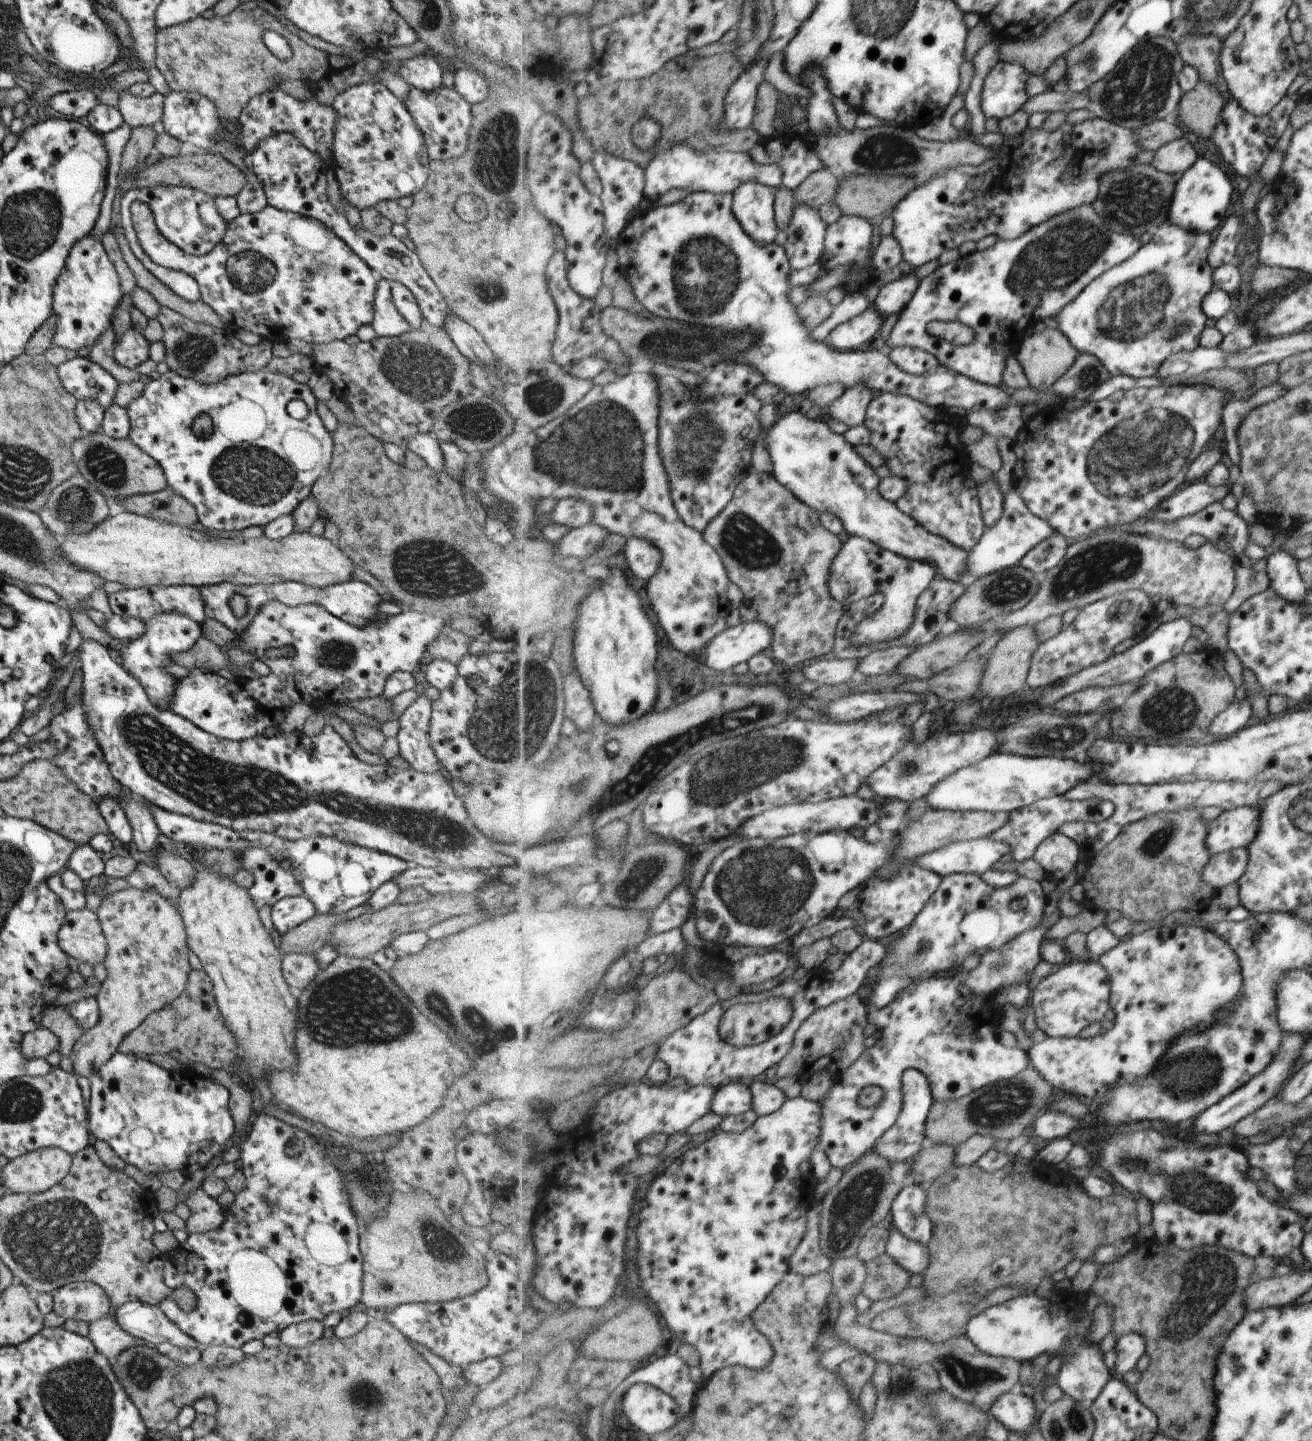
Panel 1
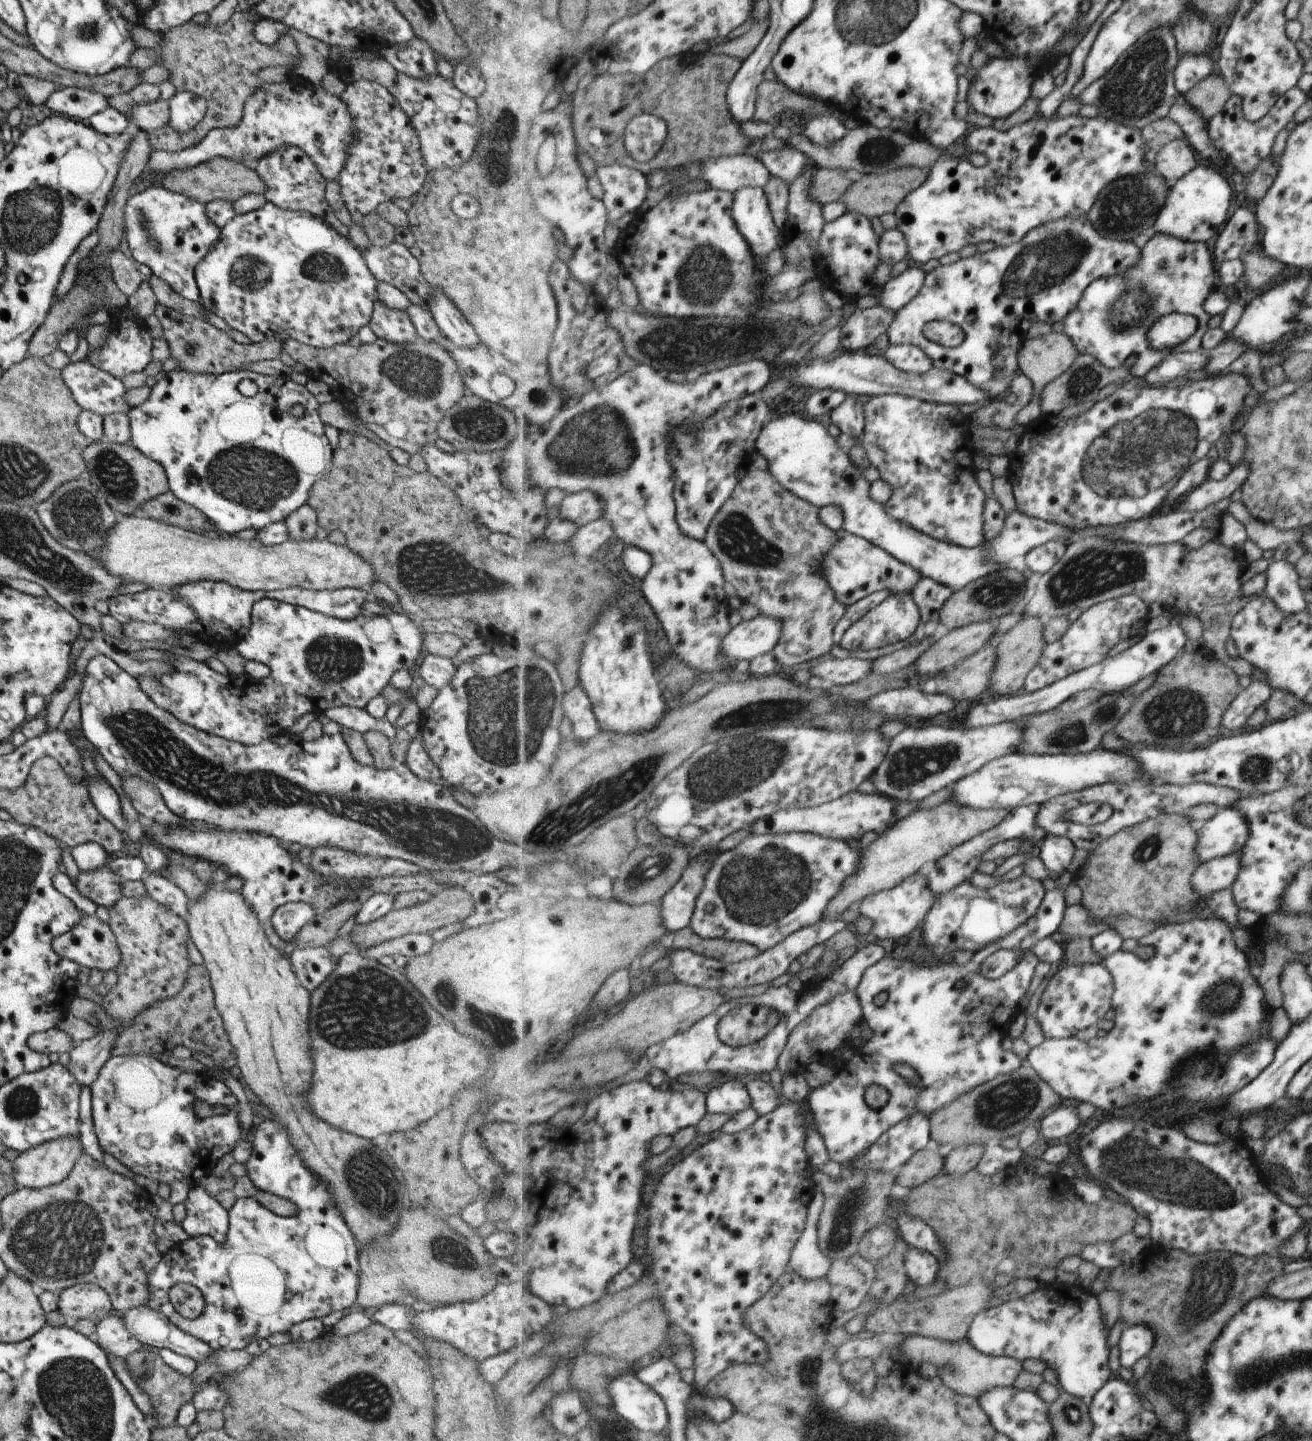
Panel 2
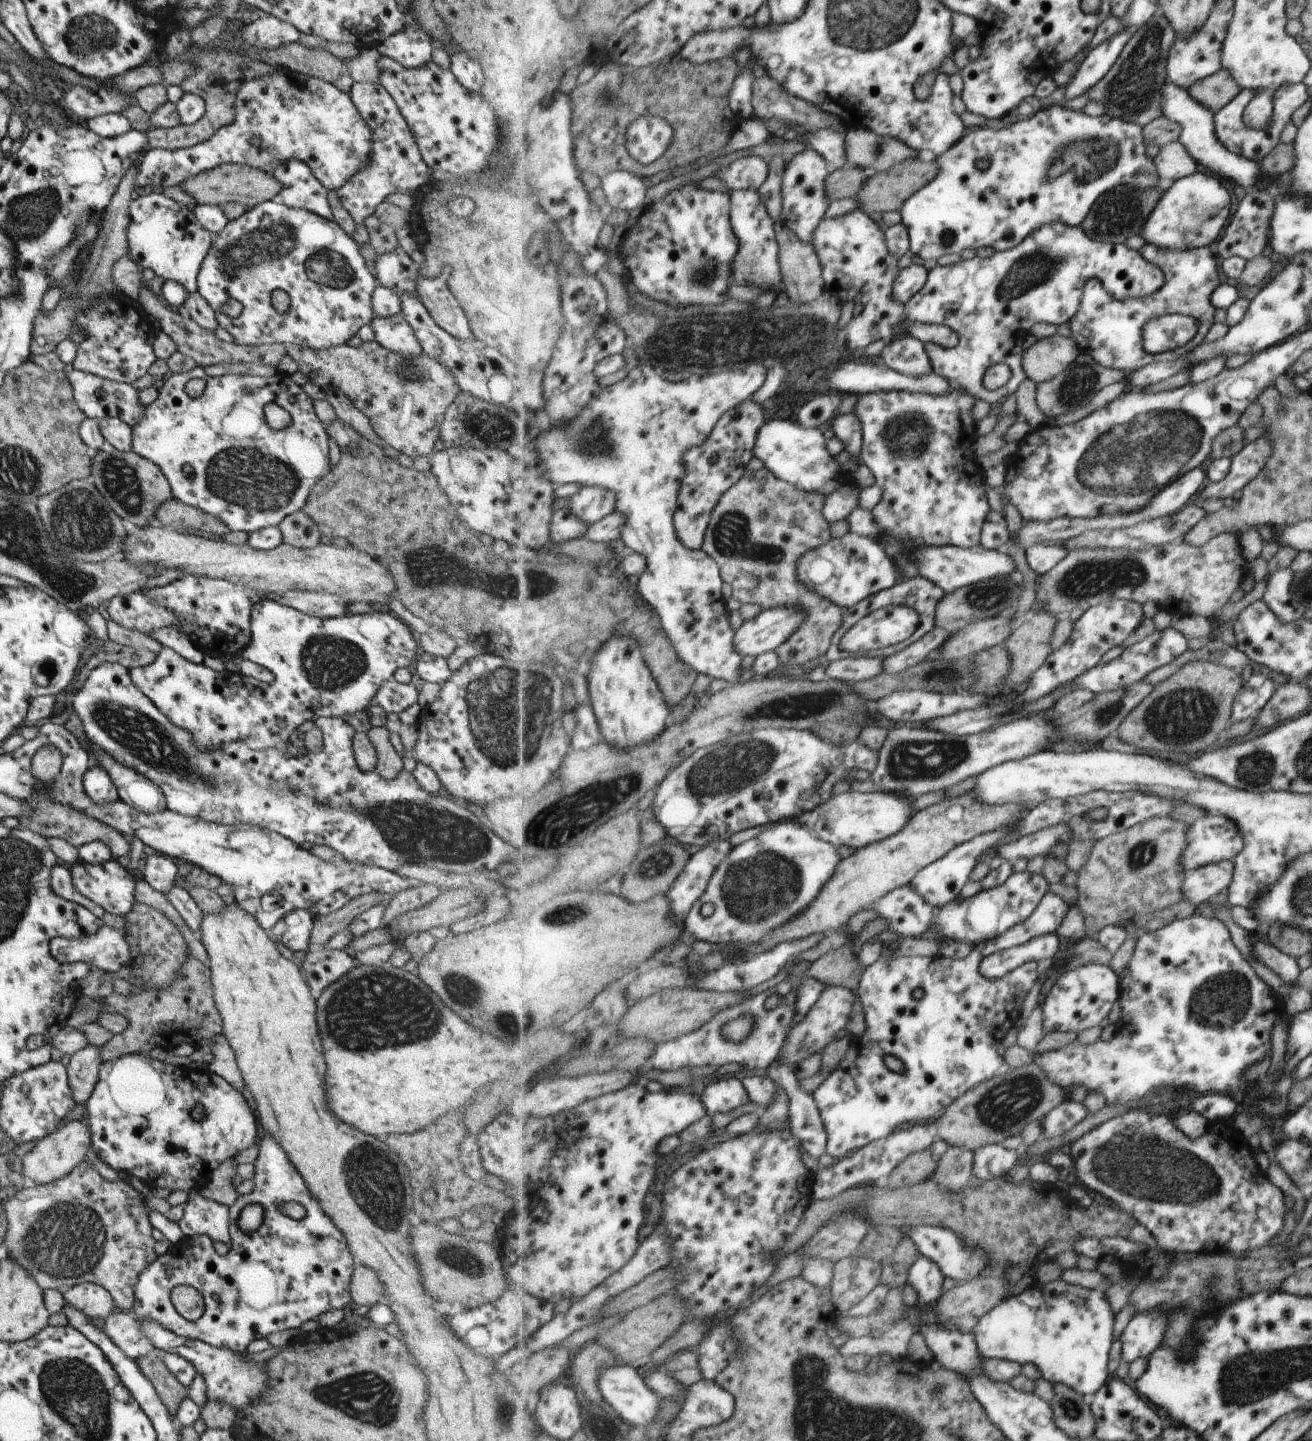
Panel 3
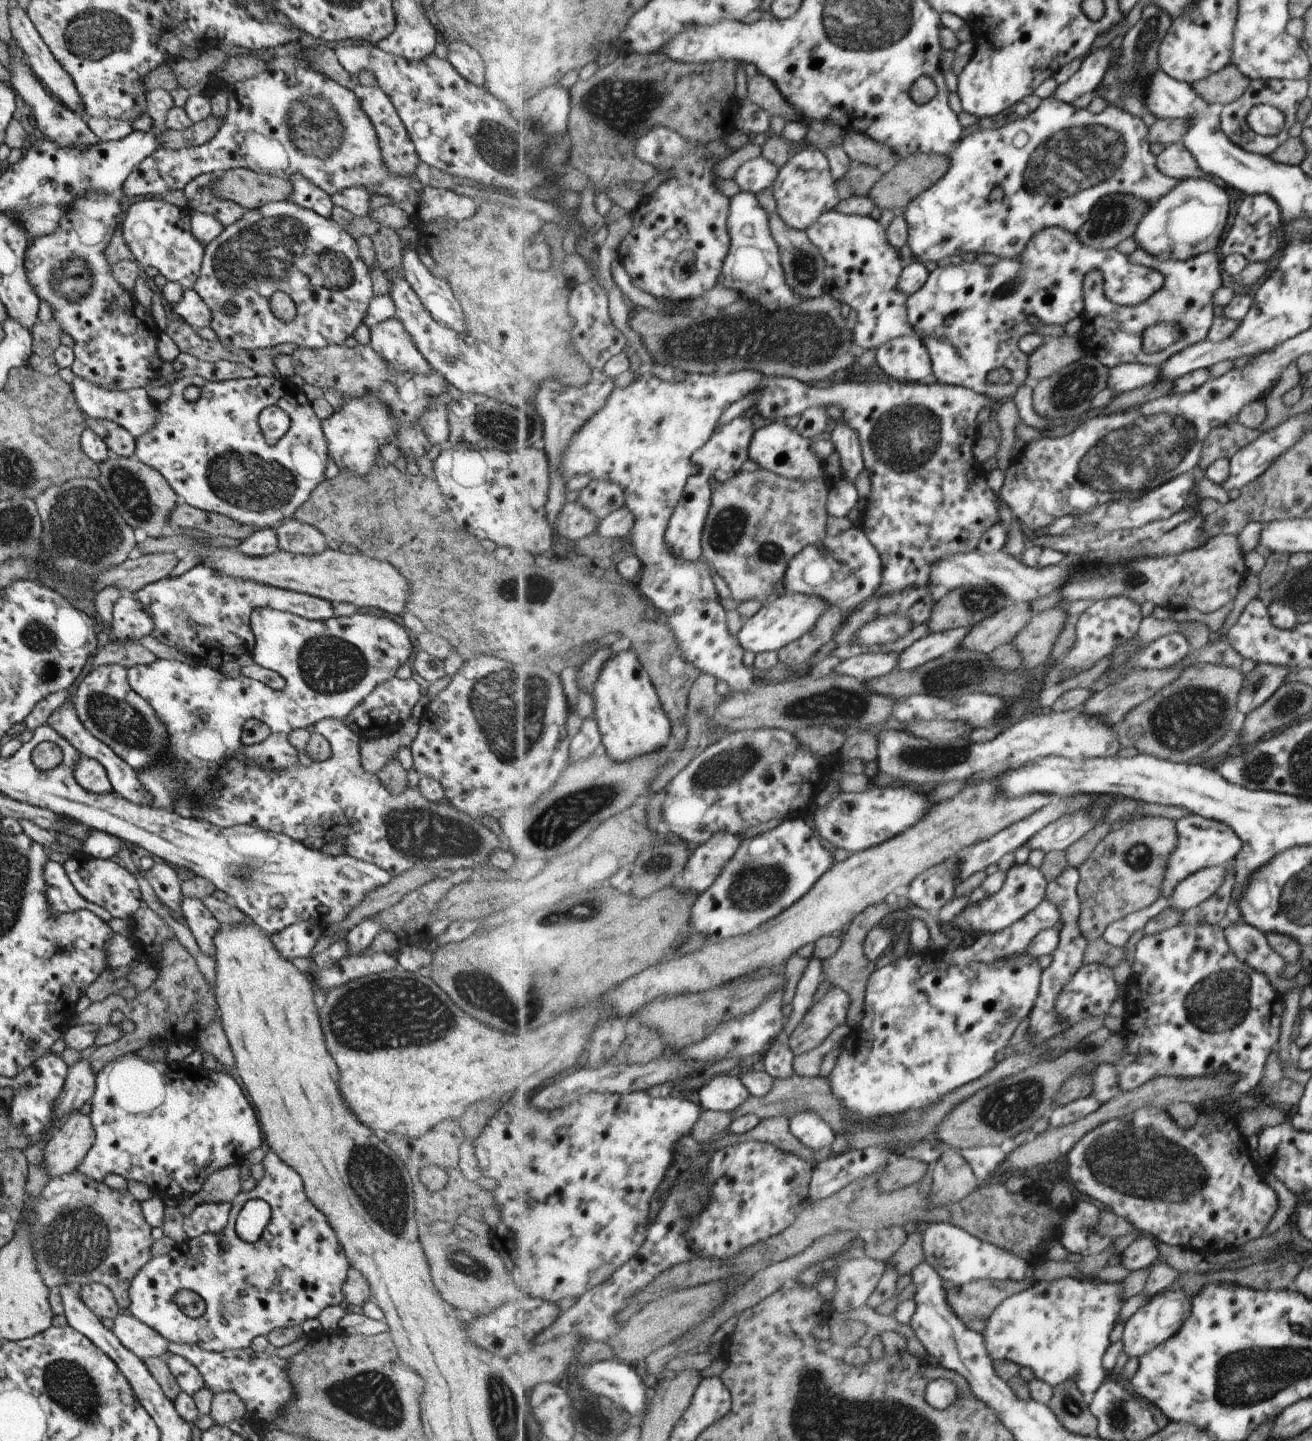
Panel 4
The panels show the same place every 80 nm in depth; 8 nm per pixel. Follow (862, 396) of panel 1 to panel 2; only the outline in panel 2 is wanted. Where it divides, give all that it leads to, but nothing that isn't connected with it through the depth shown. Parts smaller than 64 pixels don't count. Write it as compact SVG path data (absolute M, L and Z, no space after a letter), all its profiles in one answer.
M849 395L847 400L832 412L831 420L841 433L861 439L866 425L866 416L864 404L855 402L856 397L857 395Z

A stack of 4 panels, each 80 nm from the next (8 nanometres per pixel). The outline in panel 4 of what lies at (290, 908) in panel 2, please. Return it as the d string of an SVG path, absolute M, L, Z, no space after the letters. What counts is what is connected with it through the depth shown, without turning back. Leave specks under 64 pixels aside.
M308 921L290 924L269 937L273 948L281 958L289 961L292 958L307 957L312 954L321 932Z

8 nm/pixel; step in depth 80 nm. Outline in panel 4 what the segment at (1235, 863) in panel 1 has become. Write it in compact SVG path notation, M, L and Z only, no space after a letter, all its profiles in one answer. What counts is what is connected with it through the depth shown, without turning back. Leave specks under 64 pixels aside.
M1225 866L1205 867L1187 875L1175 887L1171 906L1181 912L1197 906L1207 900L1216 888L1219 888L1224 877Z

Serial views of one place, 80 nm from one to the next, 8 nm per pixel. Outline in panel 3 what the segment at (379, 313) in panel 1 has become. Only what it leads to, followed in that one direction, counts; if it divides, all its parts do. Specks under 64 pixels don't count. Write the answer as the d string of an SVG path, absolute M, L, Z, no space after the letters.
M401 313L393 316L372 318L370 327L374 340L381 348L401 357L417 356L421 348L412 328L403 320Z

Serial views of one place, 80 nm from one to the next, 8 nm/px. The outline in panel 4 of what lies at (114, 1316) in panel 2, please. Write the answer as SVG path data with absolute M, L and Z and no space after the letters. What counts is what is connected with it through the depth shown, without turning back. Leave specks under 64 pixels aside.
M120 1311L113 1319L113 1329L110 1331L129 1352L142 1361L158 1357L168 1350L166 1338L127 1311Z

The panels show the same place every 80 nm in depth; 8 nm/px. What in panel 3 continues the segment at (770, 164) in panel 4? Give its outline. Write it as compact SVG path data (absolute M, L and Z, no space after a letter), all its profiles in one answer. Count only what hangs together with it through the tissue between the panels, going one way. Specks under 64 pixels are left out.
M738 155L716 175L732 190L759 190L770 173L770 163L762 157Z

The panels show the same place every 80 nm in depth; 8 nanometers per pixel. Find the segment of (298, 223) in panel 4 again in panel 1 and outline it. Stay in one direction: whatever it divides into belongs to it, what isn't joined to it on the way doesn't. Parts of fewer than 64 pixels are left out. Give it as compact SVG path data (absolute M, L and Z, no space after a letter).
M139 201L131 203L130 219L144 253L155 264L192 276L198 284L200 300L231 328L247 330L272 343L297 339L311 346L324 346L355 334L359 326L371 322L377 276L348 244L311 217L266 204L253 214L241 213L230 220L220 242L206 255L198 257L186 255L159 234L146 204Z

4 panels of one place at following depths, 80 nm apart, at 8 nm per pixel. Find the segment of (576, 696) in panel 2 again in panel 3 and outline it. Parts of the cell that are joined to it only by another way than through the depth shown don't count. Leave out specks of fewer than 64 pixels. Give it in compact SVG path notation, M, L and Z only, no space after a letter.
M591 702L584 705L577 704L573 712L577 719L572 738L575 749L586 751L604 741L604 736L602 735L600 724Z

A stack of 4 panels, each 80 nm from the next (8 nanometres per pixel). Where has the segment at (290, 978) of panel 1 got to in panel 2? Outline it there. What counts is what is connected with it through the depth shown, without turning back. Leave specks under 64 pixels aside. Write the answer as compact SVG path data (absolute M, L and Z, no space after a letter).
M327 946L304 947L286 952L298 983L308 993L312 993L336 968L338 959L331 956L327 949Z

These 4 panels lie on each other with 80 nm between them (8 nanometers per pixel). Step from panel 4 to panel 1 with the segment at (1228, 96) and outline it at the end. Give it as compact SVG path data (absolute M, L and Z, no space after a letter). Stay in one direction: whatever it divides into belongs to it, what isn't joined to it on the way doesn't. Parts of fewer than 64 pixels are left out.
M1199 81L1191 91L1182 93L1178 112L1191 139L1208 139L1223 108L1223 96L1217 92L1217 84Z

